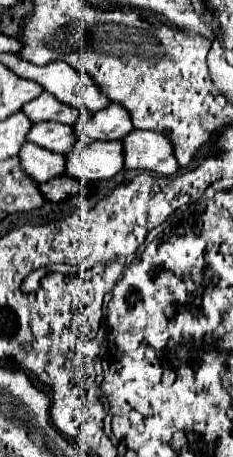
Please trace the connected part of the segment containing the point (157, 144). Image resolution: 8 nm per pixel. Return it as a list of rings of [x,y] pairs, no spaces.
[[[131,131],[123,137],[125,169],[143,169],[159,175],[175,175],[179,165],[175,163],[171,143],[155,131]]]

